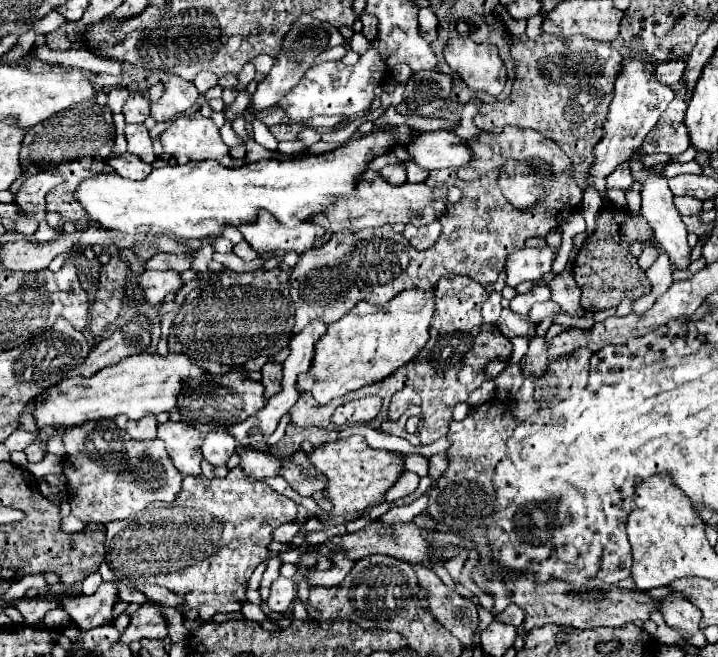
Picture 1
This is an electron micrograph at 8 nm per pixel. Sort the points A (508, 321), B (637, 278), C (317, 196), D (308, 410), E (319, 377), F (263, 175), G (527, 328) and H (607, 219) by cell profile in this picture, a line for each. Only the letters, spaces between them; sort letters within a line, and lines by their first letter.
A G
B H
C F
D
E

